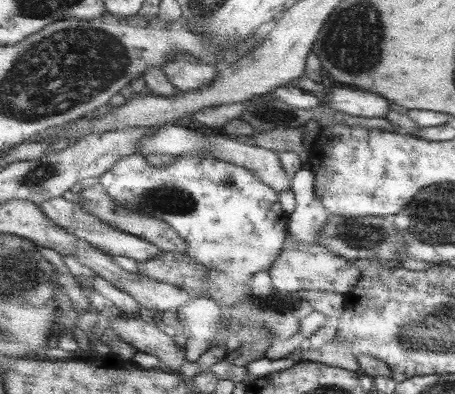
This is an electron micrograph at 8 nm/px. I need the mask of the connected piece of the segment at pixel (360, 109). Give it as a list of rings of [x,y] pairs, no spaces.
[[[347,86],[328,87],[327,98],[332,109],[346,112],[351,116],[383,118],[391,111],[391,104],[387,98],[373,92],[353,90]]]

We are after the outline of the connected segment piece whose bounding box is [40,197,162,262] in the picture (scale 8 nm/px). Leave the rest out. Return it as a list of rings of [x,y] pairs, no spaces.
[[[63,197],[51,198],[44,202],[40,207],[46,212],[48,217],[51,217],[59,226],[65,228],[70,233],[75,234],[77,238],[86,240],[89,244],[93,244],[95,248],[106,252],[109,255],[123,255],[129,258],[134,258],[139,262],[153,260],[157,258],[162,250],[152,242],[147,242],[146,239],[139,238],[134,234],[127,234],[126,231],[117,230],[109,226],[106,222],[99,220],[94,214],[87,212],[79,203],[70,202]]]

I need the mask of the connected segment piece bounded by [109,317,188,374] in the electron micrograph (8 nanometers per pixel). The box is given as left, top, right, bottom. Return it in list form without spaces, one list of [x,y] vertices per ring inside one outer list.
[[[119,317],[110,322],[109,328],[127,345],[160,358],[163,367],[172,373],[179,374],[181,366],[188,362],[184,348],[177,346],[174,337],[165,334],[155,322]]]

